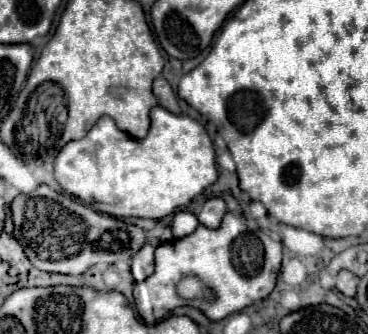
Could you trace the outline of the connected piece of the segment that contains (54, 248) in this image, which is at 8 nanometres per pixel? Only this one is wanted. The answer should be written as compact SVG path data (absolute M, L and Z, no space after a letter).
M39 184L31 196L19 194L11 202L13 218L13 238L21 242L27 258L35 268L43 272L59 274L83 274L95 264L113 264L117 260L129 260L145 242L145 230L129 226L123 220L101 214L81 202L75 202L71 196Z

